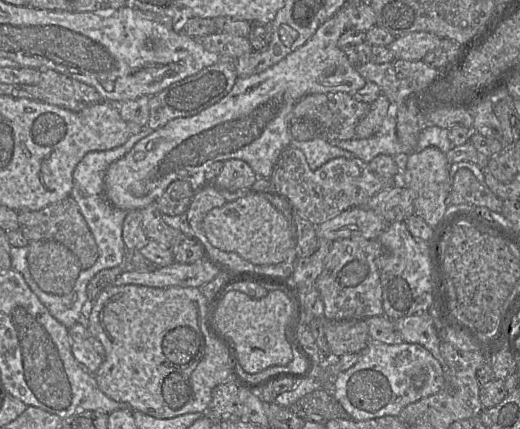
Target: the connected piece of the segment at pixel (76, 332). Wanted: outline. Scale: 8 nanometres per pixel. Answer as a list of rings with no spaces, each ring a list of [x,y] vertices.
[[[84,320],[69,328],[71,351],[74,358],[91,374],[94,374],[105,359],[102,343],[89,331]]]

